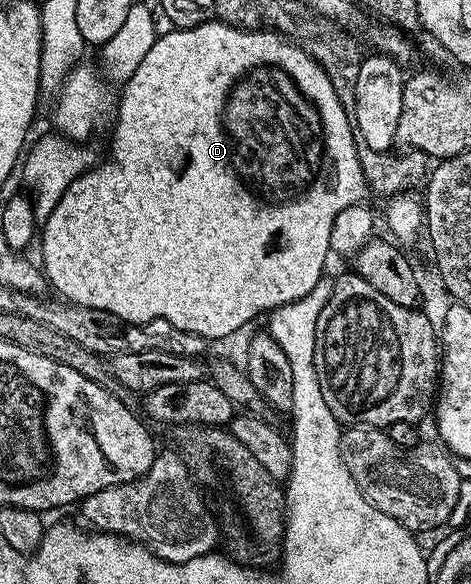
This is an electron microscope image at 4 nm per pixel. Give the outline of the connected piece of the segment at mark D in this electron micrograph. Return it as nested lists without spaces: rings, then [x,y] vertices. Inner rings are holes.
[[[213,20],[211,22],[203,22],[201,26],[186,28],[185,30],[176,29],[170,32],[169,35],[157,37],[153,48],[143,57],[142,64],[138,66],[137,71],[123,83],[122,89],[118,94],[114,125],[110,130],[112,143],[108,146],[108,159],[105,162],[103,160],[97,161],[91,169],[78,176],[73,182],[70,182],[65,192],[62,193],[62,198],[58,200],[57,206],[50,212],[48,218],[42,222],[42,229],[38,234],[41,258],[39,258],[39,261],[42,263],[47,285],[51,289],[53,286],[60,293],[57,295],[61,299],[78,306],[98,308],[99,310],[110,312],[114,316],[122,316],[122,320],[126,320],[129,324],[134,322],[145,323],[161,318],[162,320],[170,320],[170,324],[174,324],[174,328],[185,330],[186,332],[194,332],[198,336],[209,340],[228,338],[231,334],[238,333],[247,322],[254,321],[259,314],[261,316],[267,315],[269,312],[277,310],[282,304],[290,304],[294,300],[306,296],[306,292],[310,292],[310,288],[314,288],[314,284],[318,284],[318,280],[325,277],[326,270],[324,270],[324,265],[327,264],[328,258],[330,259],[332,248],[330,244],[330,228],[334,228],[334,220],[346,208],[361,205],[365,201],[364,193],[367,195],[370,190],[369,185],[364,181],[363,168],[360,163],[360,150],[358,149],[358,138],[354,133],[353,119],[350,117],[346,107],[338,100],[338,92],[334,92],[334,84],[330,80],[330,76],[326,76],[324,69],[303,48],[297,46],[294,42],[289,42],[283,34],[275,33],[268,28],[240,30],[236,26],[228,26],[225,22]]]

